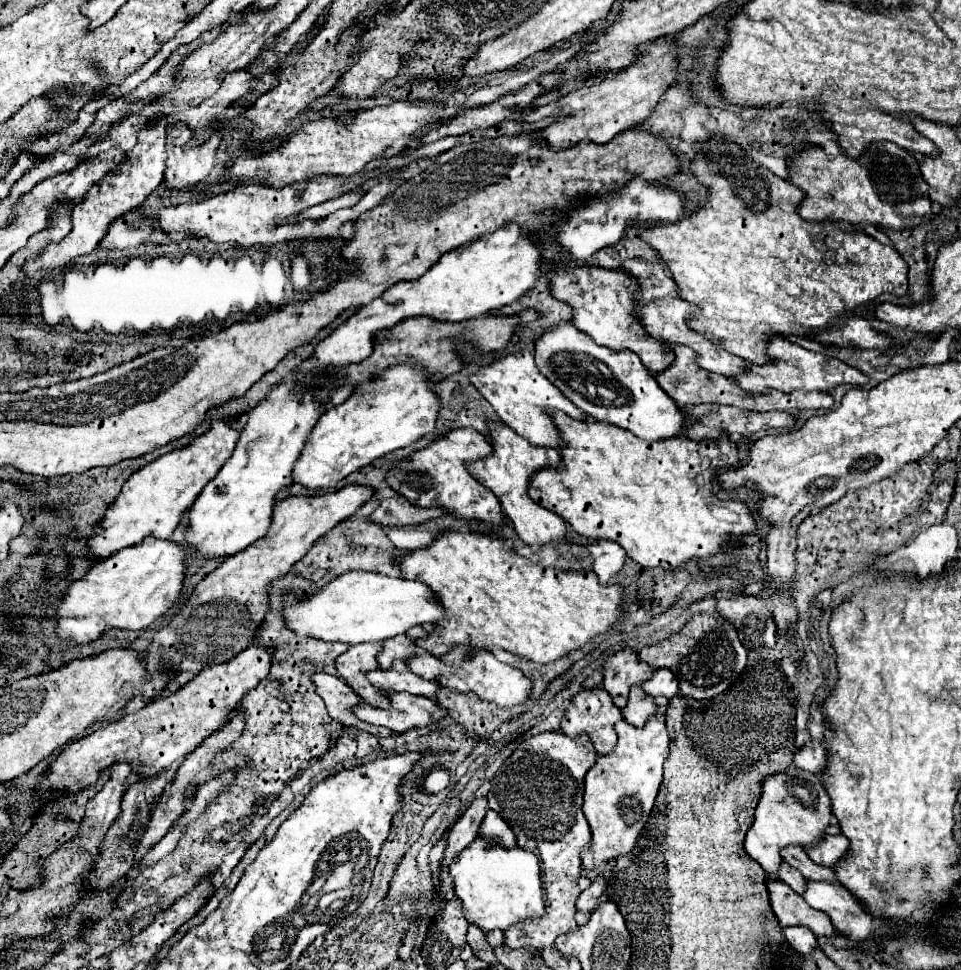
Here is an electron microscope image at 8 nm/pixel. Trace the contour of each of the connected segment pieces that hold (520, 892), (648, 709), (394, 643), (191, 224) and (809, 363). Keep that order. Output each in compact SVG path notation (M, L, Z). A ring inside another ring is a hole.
M475 838L463 854L457 856L449 874L455 882L455 894L465 906L465 918L485 932L507 930L521 920L541 918L545 914L539 858L527 850L489 846L487 840Z
M633 686L629 692L629 702L623 710L623 718L633 726L643 728L651 716L659 716L655 700L649 698L649 694L645 694L639 686Z
M401 634L397 638L389 638L383 642L383 652L377 656L381 668L391 668L395 660L409 660L413 658L415 652L415 640L409 638L407 634Z
M321 176L321 178L313 178L309 182L287 184L283 188L251 184L251 186L231 190L227 194L217 194L203 202L187 202L187 204L179 204L179 206L161 208L159 220L161 220L161 228L173 240L183 240L187 236L197 236L197 238L207 236L213 242L237 242L243 248L249 248L255 244L279 244L279 242L297 240L297 238L319 238L319 240L335 238L335 236L341 236L343 224L347 224L347 222L355 224L363 212L385 202L389 198L389 194L393 194L401 184L403 184L403 180L379 182L373 188L365 190L361 200L355 206L337 210L321 220L287 222L289 218L295 218L299 212L303 212L309 206L315 206L325 200L341 196L345 190L343 190L341 178L337 178L337 176Z
M773 338L773 342L769 342L767 354L775 360L771 364L765 366L751 366L749 372L739 374L737 378L733 378L743 390L747 392L763 392L765 388L775 388L781 392L793 392L793 390L821 390L821 392L831 392L841 384L853 384L853 386L863 386L869 382L869 376L863 374L861 370L841 362L839 358L827 356L823 352L811 352L803 346L797 346L789 340L781 340L781 338Z

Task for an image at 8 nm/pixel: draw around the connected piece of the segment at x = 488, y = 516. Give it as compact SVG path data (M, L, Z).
M451 430L445 438L439 438L437 442L429 444L425 450L419 450L411 454L409 458L401 460L389 474L387 482L393 490L397 490L401 496L409 498L415 506L431 508L441 506L447 514L451 514L457 520L477 520L491 526L503 524L501 504L497 496L493 496L491 490L481 486L473 476L467 472L467 464L475 462L479 458L487 458L493 454L493 446L489 440L485 440L483 434L477 434L475 430Z

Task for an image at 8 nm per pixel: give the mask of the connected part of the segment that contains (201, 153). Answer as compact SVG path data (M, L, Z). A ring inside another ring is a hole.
M179 122L179 124L171 126L171 130L167 134L167 170L165 170L163 182L169 190L193 188L201 180L205 180L207 174L215 166L215 150L219 148L221 138L217 134L213 134L201 146L184 152L182 146L191 138L188 131L188 127L183 126L183 122Z

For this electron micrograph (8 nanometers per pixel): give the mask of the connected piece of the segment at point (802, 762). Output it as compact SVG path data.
M813 742L805 744L795 754L795 766L801 768L801 770L805 770L805 772L823 776L825 770L827 770L827 754L825 754L825 748L821 744L813 744Z

